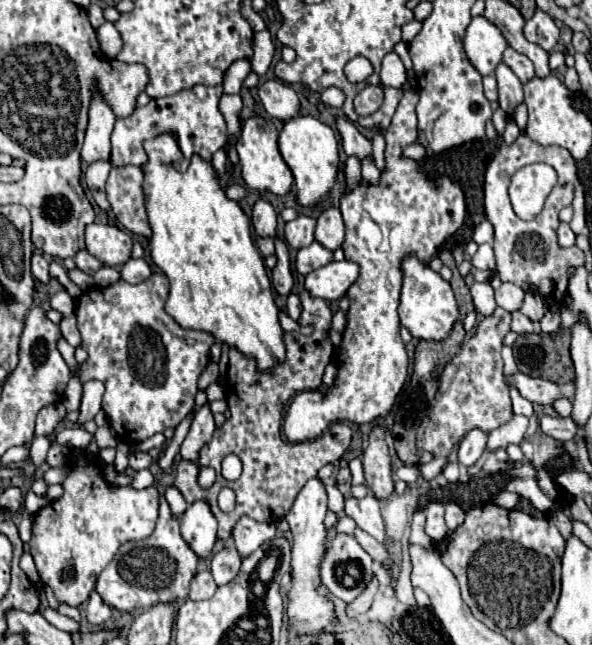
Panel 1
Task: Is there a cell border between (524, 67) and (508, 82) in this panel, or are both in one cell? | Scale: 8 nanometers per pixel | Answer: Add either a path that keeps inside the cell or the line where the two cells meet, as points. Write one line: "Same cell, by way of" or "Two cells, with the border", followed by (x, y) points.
Two cells, with the border (502, 61), (513, 70), (523, 84)

